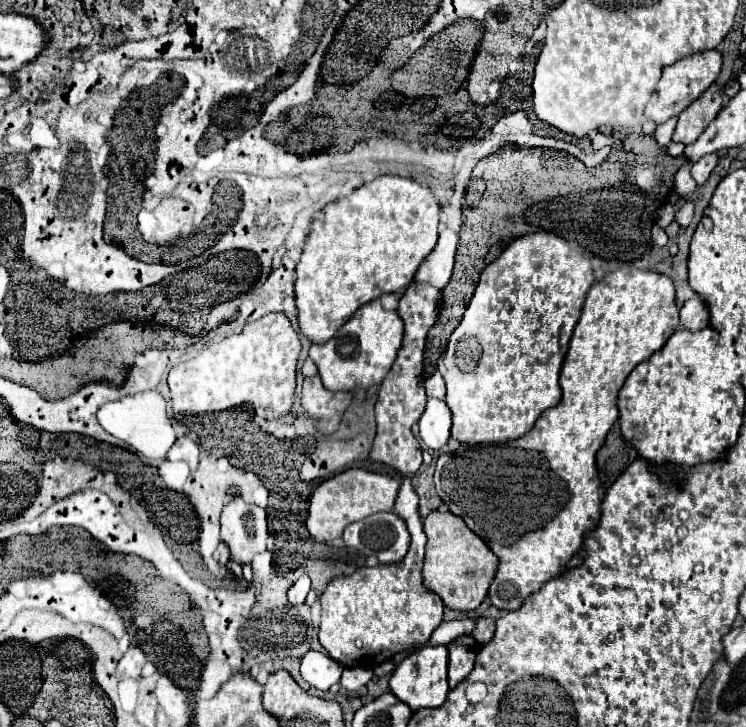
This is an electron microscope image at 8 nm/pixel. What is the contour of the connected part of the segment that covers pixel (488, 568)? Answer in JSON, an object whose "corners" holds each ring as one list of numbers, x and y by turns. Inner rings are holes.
{"corners":[[432,511,426,521,424,521,424,531,428,537,426,543,426,559,424,559,424,585,434,591,448,609,456,609,456,611,472,611,478,609,478,605,482,603,482,599,488,593,490,581,494,579,496,567,498,567,498,559,494,557,494,553,488,549,488,545,476,535,472,533,464,521,460,517,454,517,450,511]]}

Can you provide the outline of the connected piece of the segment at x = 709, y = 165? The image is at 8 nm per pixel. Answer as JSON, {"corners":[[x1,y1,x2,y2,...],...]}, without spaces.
{"corners":[[710,153,710,155,704,155,700,161,696,161,692,165,692,177,698,185,706,183,706,179,710,177,710,173,714,171,714,167,718,165,718,155,716,153]]}

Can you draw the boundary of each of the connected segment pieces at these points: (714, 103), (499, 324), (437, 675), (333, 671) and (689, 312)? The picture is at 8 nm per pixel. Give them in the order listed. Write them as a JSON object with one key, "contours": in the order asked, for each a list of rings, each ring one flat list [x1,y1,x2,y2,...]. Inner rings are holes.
{"contours":[[[708,89,708,93,700,97,700,101,694,101,692,105,688,105,688,109,684,109,684,113,680,113,672,141,680,141,684,145,694,143,706,129,706,125,720,113,720,109,722,93]],[[532,233,514,239,480,275,474,297,448,341,444,365,446,405,454,415,452,437,462,445,500,443,526,435,532,423,562,399,558,375,568,341,578,323,584,297,594,283,590,259,576,253,554,233]],[[426,645,422,649,412,651,408,657,404,657,392,677,390,677,390,691,404,701,412,711,418,711,422,707,440,707,446,701,446,695,450,691,448,687,448,649,444,645]],[[308,651,300,663,302,679,320,691,328,691,332,685,336,685,340,681,342,669,344,667,338,665,338,661,320,651]],[[692,297,680,309,680,323,690,331,700,331,710,325,708,305,700,297]]]}

